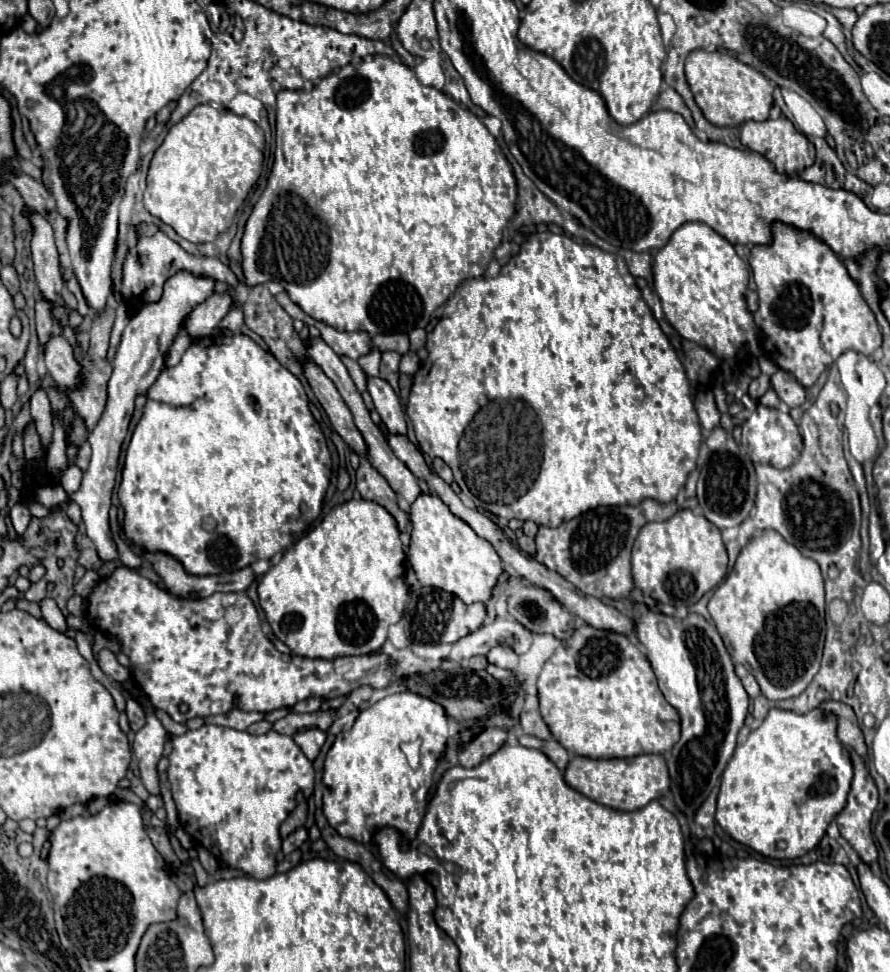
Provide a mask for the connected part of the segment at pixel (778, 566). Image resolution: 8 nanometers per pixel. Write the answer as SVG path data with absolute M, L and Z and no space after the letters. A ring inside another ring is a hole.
M766 530L742 548L730 576L726 576L710 598L708 612L732 660L744 664L754 674L768 700L794 698L808 688L820 668L824 648L824 578L818 564L802 556L778 532Z

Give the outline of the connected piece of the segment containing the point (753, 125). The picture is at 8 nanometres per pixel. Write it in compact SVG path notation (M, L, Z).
M778 118L778 120L764 120L764 122L746 122L740 130L740 142L750 148L752 152L758 152L762 154L780 174L788 174L788 176L794 176L794 174L800 174L804 168L812 166L814 160L816 160L816 152L814 152L814 144L804 136L800 134L794 124L788 120L788 118Z

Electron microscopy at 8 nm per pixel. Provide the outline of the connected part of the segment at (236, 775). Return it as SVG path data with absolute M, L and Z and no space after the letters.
M204 724L202 728L198 730L188 730L186 734L182 736L174 736L172 738L172 744L174 744L174 750L170 752L170 766L168 766L168 780L172 784L172 798L176 802L176 810L178 810L178 820L180 820L180 826L192 836L192 840L196 840L198 844L202 844L204 848L208 848L222 864L230 866L230 868L240 868L244 870L250 878L258 878L258 880L264 880L264 878L270 878L274 872L276 872L276 854L282 846L282 838L280 838L280 824L286 820L286 816L294 810L296 806L296 796L302 794L302 796L312 796L314 792L314 766L312 762L304 756L304 752L298 748L298 744L292 740L292 736L282 736L274 730L270 730L268 734L262 734L262 736L254 736L254 734L248 734L248 732L238 732L234 728L224 728L224 726L212 726L212 724Z

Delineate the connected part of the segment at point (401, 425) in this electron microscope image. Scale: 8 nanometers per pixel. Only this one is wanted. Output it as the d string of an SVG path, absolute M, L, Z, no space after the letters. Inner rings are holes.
M368 378L368 392L374 400L376 412L380 414L384 426L390 434L406 434L406 420L402 412L402 404L392 390L392 386L382 378Z

